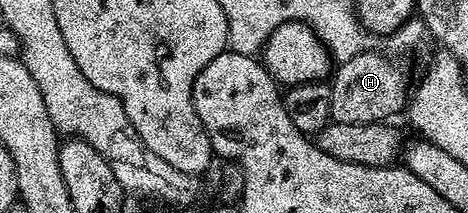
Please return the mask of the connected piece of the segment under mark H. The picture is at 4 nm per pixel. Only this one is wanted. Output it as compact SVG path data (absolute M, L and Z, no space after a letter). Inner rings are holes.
M376 49L364 50L359 56L340 63L332 71L329 87L331 88L331 119L343 124L356 122L383 122L392 119L392 114L397 114L406 109L407 86L405 90L405 74L389 58L376 54Z

